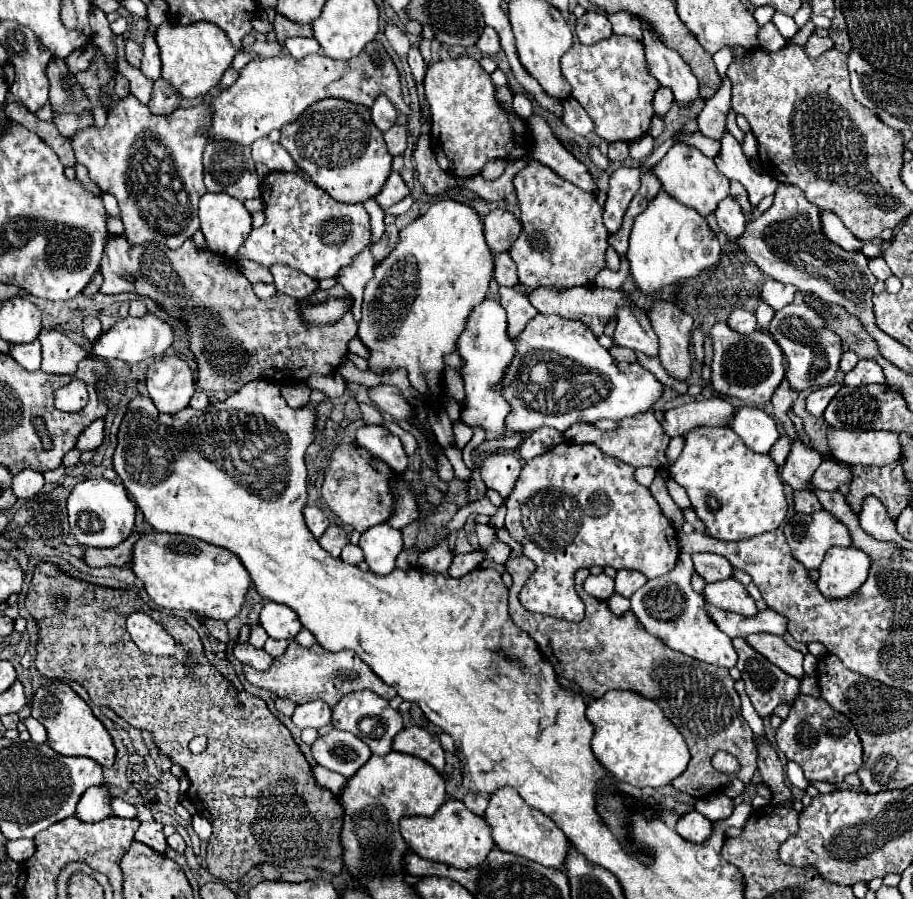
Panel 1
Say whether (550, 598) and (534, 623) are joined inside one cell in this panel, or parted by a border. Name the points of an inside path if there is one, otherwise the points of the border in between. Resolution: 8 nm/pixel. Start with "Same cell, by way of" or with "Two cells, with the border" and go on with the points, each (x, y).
Two cells, with the border (519, 596), (522, 606), (524, 606), (524, 608), (527, 608), (530, 612), (535, 612), (546, 616), (555, 616), (556, 618), (569, 621)

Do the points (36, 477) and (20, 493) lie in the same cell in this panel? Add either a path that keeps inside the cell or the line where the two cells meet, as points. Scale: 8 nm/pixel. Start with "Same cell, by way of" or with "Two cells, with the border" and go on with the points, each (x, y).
Same cell, by way of (28, 486)

